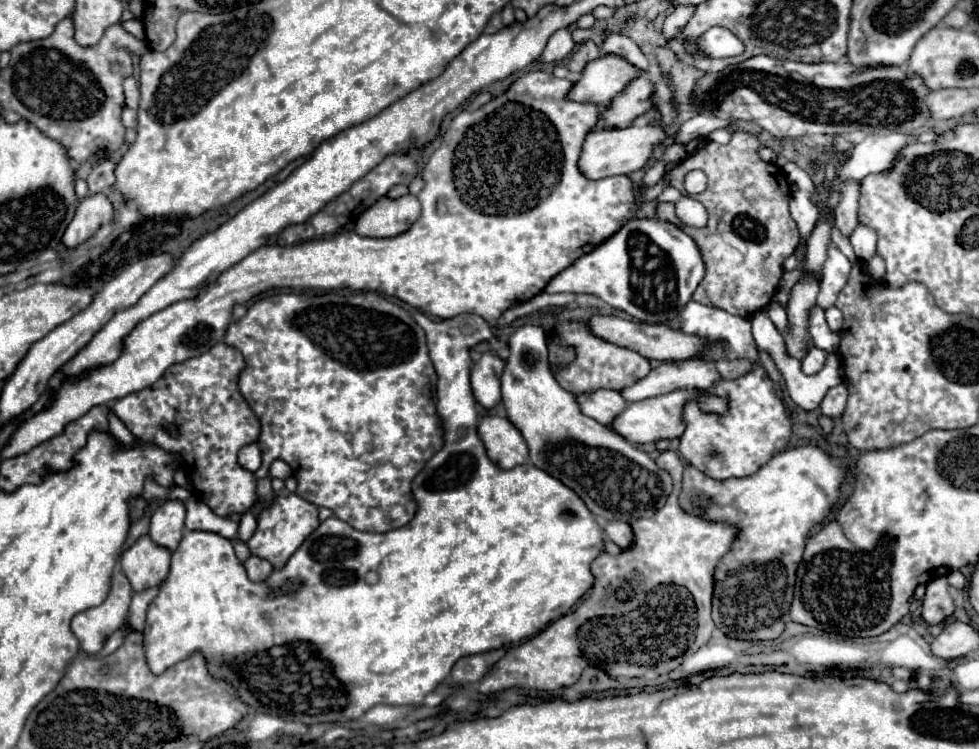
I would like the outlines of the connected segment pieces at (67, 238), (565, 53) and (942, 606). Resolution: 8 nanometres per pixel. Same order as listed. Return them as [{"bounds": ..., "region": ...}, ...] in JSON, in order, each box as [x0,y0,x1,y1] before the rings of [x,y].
[{"bounds":[61,193,113,247],"region":[[[103,193],[89,195],[79,201],[75,217],[65,229],[61,241],[67,247],[77,247],[79,243],[95,235],[99,227],[111,223],[111,219],[113,219],[113,203]]]},{"bounds":[539,29,575,63],"region":[[[559,29],[549,37],[549,43],[543,51],[543,55],[539,57],[541,63],[559,63],[561,59],[569,57],[573,51],[575,43],[571,39],[571,33],[567,29]]]},{"bounds":[921,577,953,625],"region":[[[937,577],[927,585],[921,605],[921,617],[929,625],[939,625],[953,613],[953,599],[947,589],[949,585],[945,577]]]}]

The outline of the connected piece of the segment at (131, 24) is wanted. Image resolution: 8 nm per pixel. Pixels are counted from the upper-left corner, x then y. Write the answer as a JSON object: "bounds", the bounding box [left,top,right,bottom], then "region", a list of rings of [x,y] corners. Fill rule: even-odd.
{"bounds":[121,19,145,39],"region":[[[133,19],[133,21],[123,21],[121,27],[125,31],[129,31],[131,35],[137,35],[137,39],[145,39],[145,29],[143,29],[143,23],[139,19]]]}

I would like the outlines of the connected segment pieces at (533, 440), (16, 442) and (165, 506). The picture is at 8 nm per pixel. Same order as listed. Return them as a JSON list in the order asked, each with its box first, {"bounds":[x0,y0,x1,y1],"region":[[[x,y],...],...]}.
[{"bounds":[501,325,673,523],"region":[[[523,325],[509,337],[509,357],[507,367],[501,377],[501,393],[503,405],[507,411],[507,419],[523,433],[529,445],[529,457],[535,467],[541,467],[549,475],[563,481],[567,487],[577,491],[577,495],[585,501],[589,511],[605,521],[625,521],[633,523],[641,517],[655,515],[667,501],[673,491],[671,475],[665,469],[659,469],[657,463],[639,447],[629,443],[625,437],[615,433],[611,427],[597,423],[595,419],[583,415],[579,401],[573,393],[565,391],[549,371],[549,349],[547,349],[549,333],[541,325]]]},{"bounds":[1,71,641,459],"region":[[[529,71],[525,75],[521,75],[517,81],[513,81],[513,85],[497,95],[495,99],[491,99],[489,103],[485,103],[483,107],[479,107],[477,111],[461,111],[459,115],[453,117],[453,121],[449,123],[447,131],[443,133],[441,137],[441,145],[435,149],[435,153],[429,157],[429,163],[425,165],[425,169],[421,171],[421,177],[425,181],[425,187],[421,189],[421,193],[417,195],[419,203],[421,203],[421,217],[407,229],[403,231],[401,235],[395,235],[395,237],[385,237],[385,239],[375,239],[375,237],[363,237],[363,235],[357,235],[355,231],[341,231],[339,235],[331,237],[331,239],[315,239],[315,241],[305,241],[305,243],[299,243],[299,245],[291,245],[291,247],[259,247],[257,251],[249,253],[245,259],[241,259],[239,263],[235,263],[233,267],[229,267],[227,271],[223,271],[215,281],[207,283],[205,287],[199,289],[199,293],[191,299],[181,299],[177,303],[171,303],[169,307],[153,313],[151,317],[139,321],[131,333],[123,339],[123,345],[121,345],[121,355],[119,359],[115,359],[113,363],[109,365],[101,365],[101,367],[95,367],[95,369],[89,369],[87,373],[79,375],[79,377],[67,377],[59,391],[55,393],[53,397],[53,403],[35,413],[31,419],[23,421],[15,431],[13,435],[9,437],[9,441],[3,445],[1,449],[1,459],[13,459],[13,457],[19,457],[23,453],[29,453],[33,447],[61,435],[65,431],[65,427],[73,421],[77,421],[79,417],[83,417],[91,407],[95,405],[107,405],[111,403],[113,399],[121,399],[129,393],[135,393],[135,391],[141,391],[145,387],[149,387],[151,383],[155,383],[169,365],[173,363],[181,363],[185,359],[191,359],[191,357],[197,357],[205,351],[209,351],[215,343],[219,343],[227,331],[227,325],[231,323],[231,309],[235,303],[247,303],[251,297],[259,295],[261,291],[265,289],[271,289],[271,287],[291,287],[291,289],[303,289],[303,287],[313,287],[313,289],[365,289],[365,291],[379,291],[379,293],[385,293],[385,295],[391,295],[391,297],[397,297],[401,299],[403,303],[411,305],[411,307],[417,307],[419,311],[427,313],[427,315],[435,315],[439,319],[449,319],[449,317],[455,317],[459,313],[475,313],[475,315],[481,315],[485,321],[489,323],[495,323],[503,311],[507,311],[509,307],[513,305],[519,305],[519,303],[525,303],[529,299],[533,299],[535,295],[539,295],[545,285],[555,277],[559,275],[561,271],[565,271],[569,265],[573,265],[581,255],[593,251],[597,245],[601,245],[603,241],[607,241],[613,233],[617,233],[621,229],[621,225],[625,221],[629,221],[631,217],[637,217],[641,213],[641,205],[637,201],[637,189],[633,185],[633,181],[627,177],[627,175],[615,175],[615,177],[603,177],[603,179],[597,179],[597,181],[591,181],[587,179],[581,171],[579,171],[579,157],[581,157],[581,147],[583,147],[583,141],[585,141],[585,135],[597,127],[597,121],[601,117],[601,107],[595,105],[595,103],[575,103],[575,101],[569,101],[567,95],[569,91],[573,89],[573,81],[569,79],[559,79],[555,77],[553,73],[545,73],[545,71]]]},{"bounds":[149,501,185,551],"region":[[[181,501],[161,503],[151,515],[149,525],[151,541],[169,551],[175,551],[183,537],[183,521],[185,521],[185,505]]]}]

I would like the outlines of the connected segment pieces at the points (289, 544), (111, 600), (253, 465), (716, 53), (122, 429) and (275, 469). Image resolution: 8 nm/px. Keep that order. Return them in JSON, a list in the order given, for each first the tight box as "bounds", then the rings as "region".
[{"bounds":[247,493,319,569],"region":[[[279,493],[275,497],[275,503],[259,513],[257,519],[257,531],[253,533],[253,537],[247,541],[247,547],[251,551],[251,555],[267,559],[275,569],[283,569],[285,563],[289,561],[289,557],[301,547],[301,543],[319,527],[319,519],[317,519],[317,507],[305,499],[301,499],[295,493]]]},{"bounds":[71,571,131,655],"region":[[[115,571],[111,577],[111,591],[107,599],[91,607],[89,611],[77,613],[71,621],[71,631],[79,639],[81,651],[95,655],[105,645],[107,637],[125,623],[127,609],[131,603],[131,585],[123,571]]]},{"bounds":[239,443,261,473],"region":[[[257,443],[241,447],[241,451],[239,451],[239,463],[241,463],[241,467],[245,467],[251,473],[259,469],[259,465],[261,465],[261,449],[257,447]]]},{"bounds":[697,27,743,57],"region":[[[711,27],[705,35],[701,35],[697,45],[709,57],[733,57],[743,51],[743,43],[723,27]]]},{"bounds":[109,413,137,447],"region":[[[109,413],[109,429],[111,429],[111,433],[123,443],[123,445],[129,445],[129,447],[137,447],[137,441],[135,441],[135,437],[133,437],[133,433],[113,415],[113,413]]]},{"bounds":[269,459,291,479],"region":[[[275,459],[275,461],[271,463],[271,469],[269,469],[269,477],[287,479],[287,477],[291,477],[291,467],[289,467],[285,461],[281,461],[281,459]]]}]

